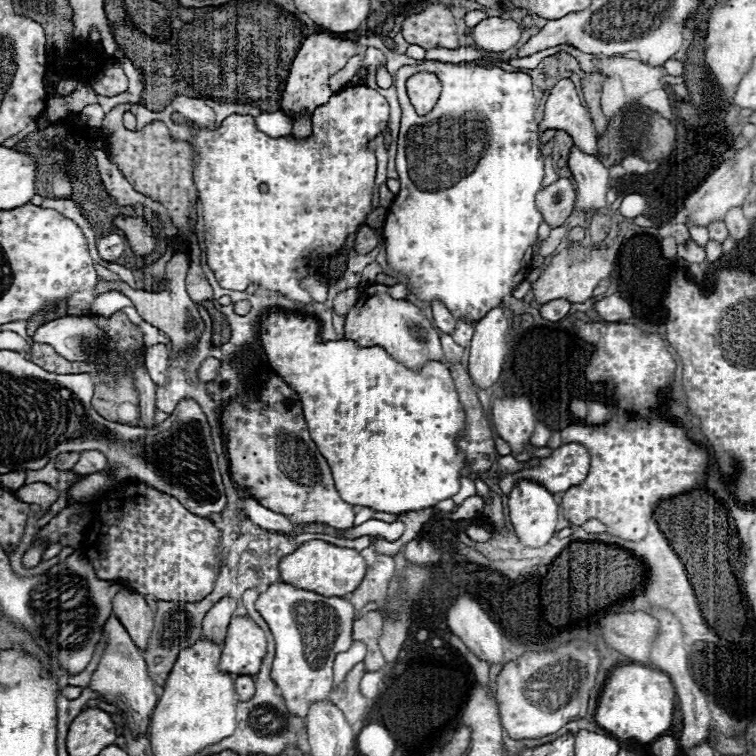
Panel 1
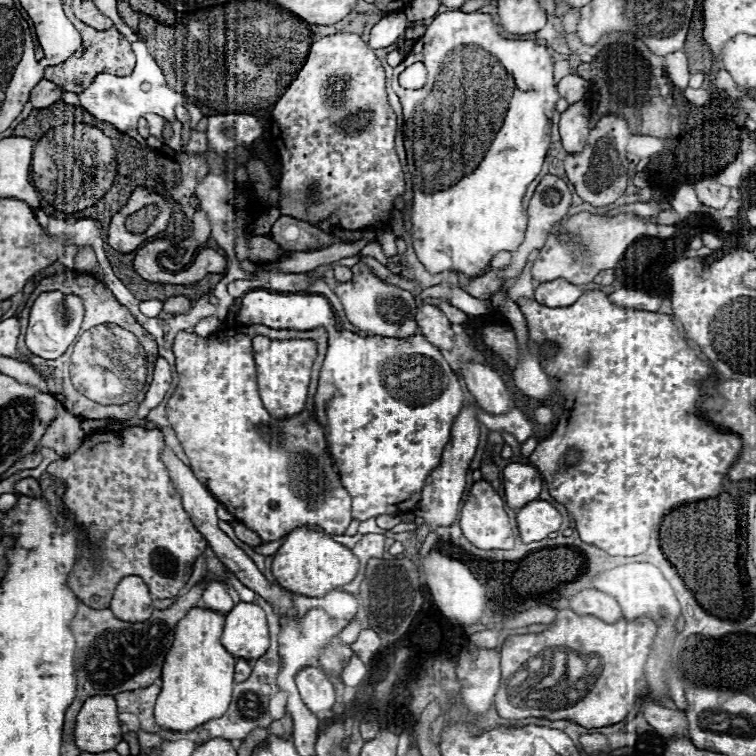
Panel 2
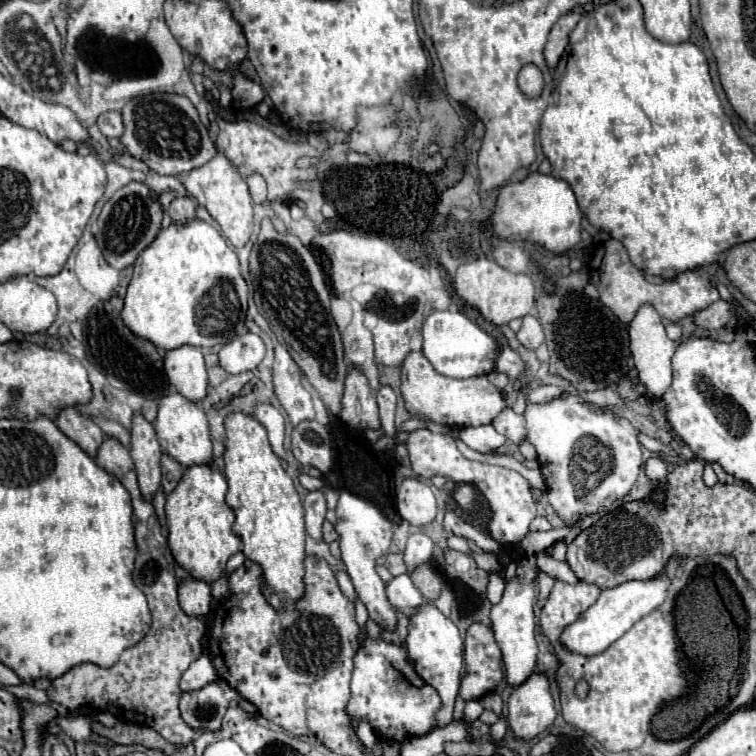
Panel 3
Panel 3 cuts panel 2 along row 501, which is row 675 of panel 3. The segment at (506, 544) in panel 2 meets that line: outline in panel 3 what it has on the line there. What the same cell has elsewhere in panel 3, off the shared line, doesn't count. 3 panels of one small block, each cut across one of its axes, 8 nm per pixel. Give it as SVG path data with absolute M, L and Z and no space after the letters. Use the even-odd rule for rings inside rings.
M474 622L466 632L466 676L460 684L464 700L478 700L502 682L502 652L494 640L492 628Z

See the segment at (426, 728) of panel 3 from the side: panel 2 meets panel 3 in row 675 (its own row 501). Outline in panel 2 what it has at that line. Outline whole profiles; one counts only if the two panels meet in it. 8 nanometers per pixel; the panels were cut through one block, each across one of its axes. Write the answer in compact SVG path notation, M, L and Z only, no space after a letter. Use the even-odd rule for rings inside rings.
M252 290L252 292L246 292L242 296L242 306L240 306L236 320L240 324L264 324L268 328L278 328L278 330L314 330L314 326L326 328L328 352L326 352L326 360L324 360L324 366L320 372L320 384L318 384L318 394L316 394L316 418L324 428L328 448L330 448L330 454L332 454L334 464L338 468L340 480L342 480L344 488L348 490L348 494L352 496L352 516L356 520L368 520L368 518L376 518L380 514L404 514L404 512L414 510L418 500L420 500L424 480L428 478L428 474L436 466L440 466L442 450L450 440L450 428L452 428L456 416L460 414L462 402L464 402L464 392L458 384L458 378L456 378L454 370L448 366L448 362L442 358L440 350L434 348L434 344L430 344L422 334L414 334L408 338L384 338L384 336L358 336L358 334L348 332L348 330L338 330L330 302L322 296L316 296L316 294L282 294L282 292L268 292L268 290Z

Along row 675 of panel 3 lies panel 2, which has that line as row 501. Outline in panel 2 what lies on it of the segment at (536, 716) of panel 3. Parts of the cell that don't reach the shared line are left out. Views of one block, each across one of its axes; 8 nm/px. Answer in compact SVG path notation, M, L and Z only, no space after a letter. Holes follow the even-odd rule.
M532 500L530 504L518 510L516 522L522 540L528 544L528 542L540 542L548 538L548 534L558 532L562 524L562 516L550 502Z

